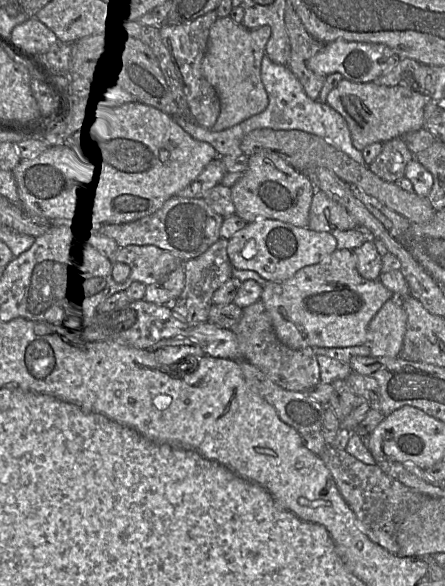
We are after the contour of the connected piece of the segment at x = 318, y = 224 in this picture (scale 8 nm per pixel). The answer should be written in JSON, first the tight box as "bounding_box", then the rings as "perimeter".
{"bounding_box":[308,191,357,232],"perimeter":[[[315,191],[309,210],[308,228],[318,232],[357,229],[355,219],[322,191]]]}

